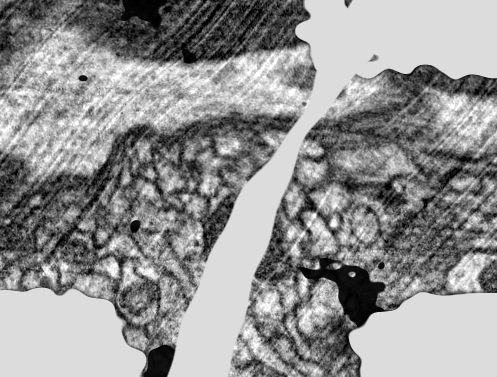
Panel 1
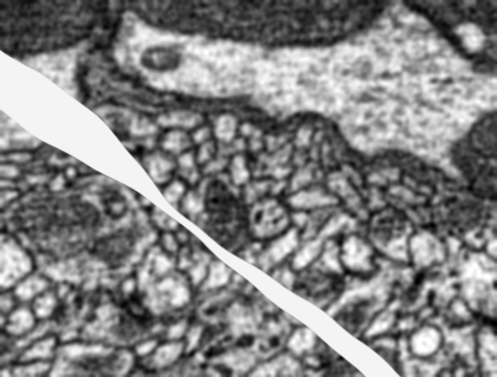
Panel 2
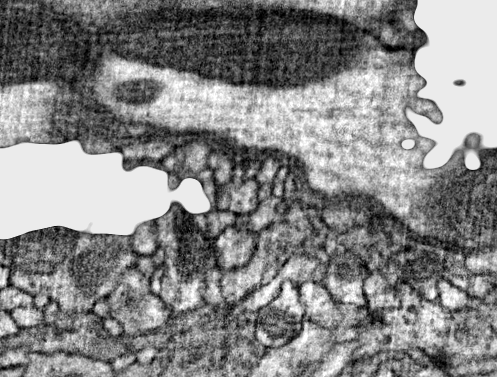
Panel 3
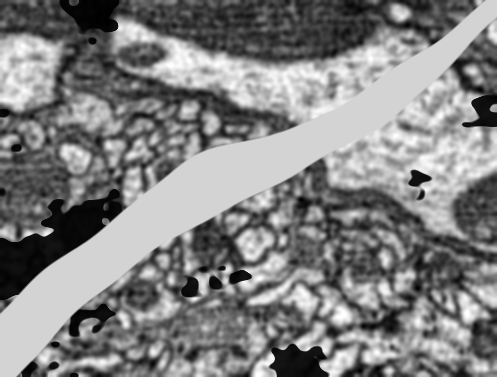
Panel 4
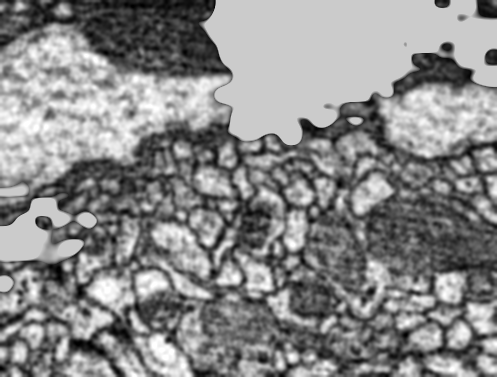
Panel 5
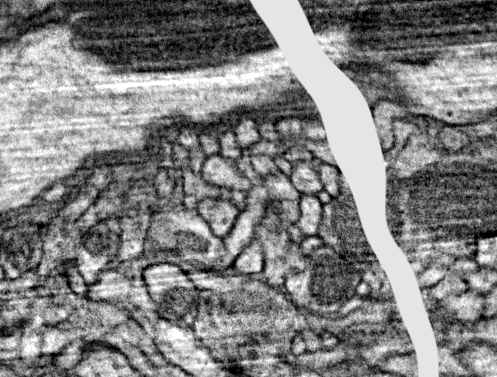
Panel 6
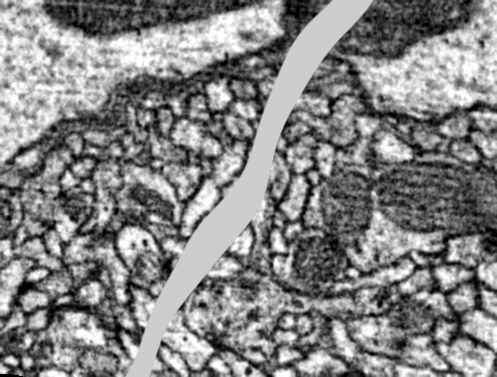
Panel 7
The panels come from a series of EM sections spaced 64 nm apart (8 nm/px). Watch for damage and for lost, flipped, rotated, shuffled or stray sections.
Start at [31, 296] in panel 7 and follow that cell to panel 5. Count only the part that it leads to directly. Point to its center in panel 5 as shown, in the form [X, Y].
[34, 334]

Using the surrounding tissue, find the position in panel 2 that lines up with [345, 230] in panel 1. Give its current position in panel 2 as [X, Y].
[136, 208]

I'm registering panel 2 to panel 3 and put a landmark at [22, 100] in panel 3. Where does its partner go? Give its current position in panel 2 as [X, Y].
[61, 64]

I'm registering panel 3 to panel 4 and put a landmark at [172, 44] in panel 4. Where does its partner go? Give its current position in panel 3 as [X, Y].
[171, 76]

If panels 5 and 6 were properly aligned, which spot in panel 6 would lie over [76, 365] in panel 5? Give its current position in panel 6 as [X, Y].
[91, 366]

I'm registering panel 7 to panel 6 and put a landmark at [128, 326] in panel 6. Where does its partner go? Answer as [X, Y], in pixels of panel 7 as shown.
[100, 290]

